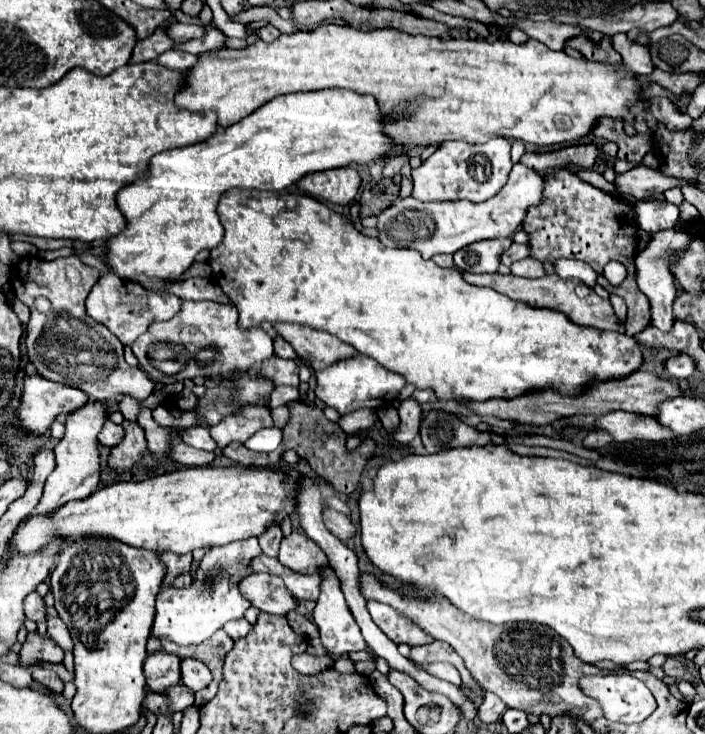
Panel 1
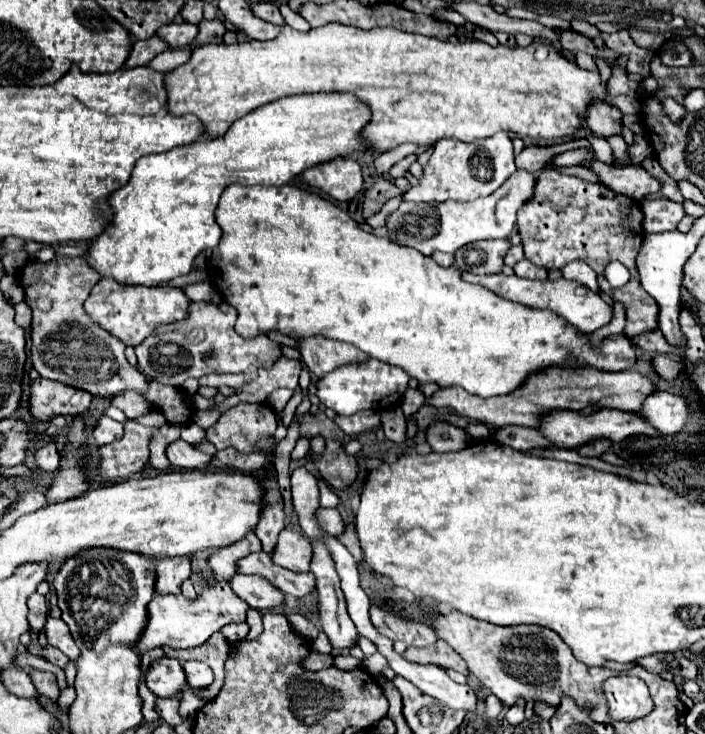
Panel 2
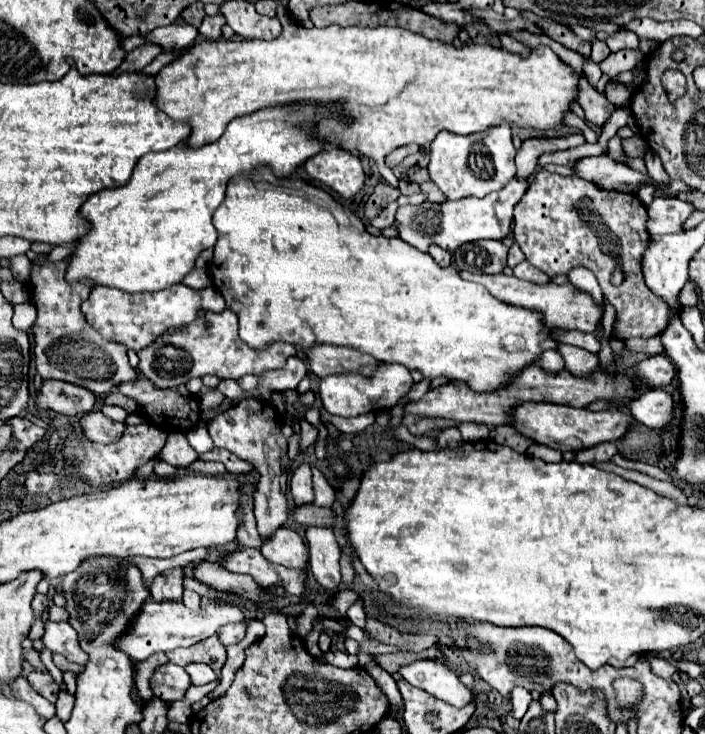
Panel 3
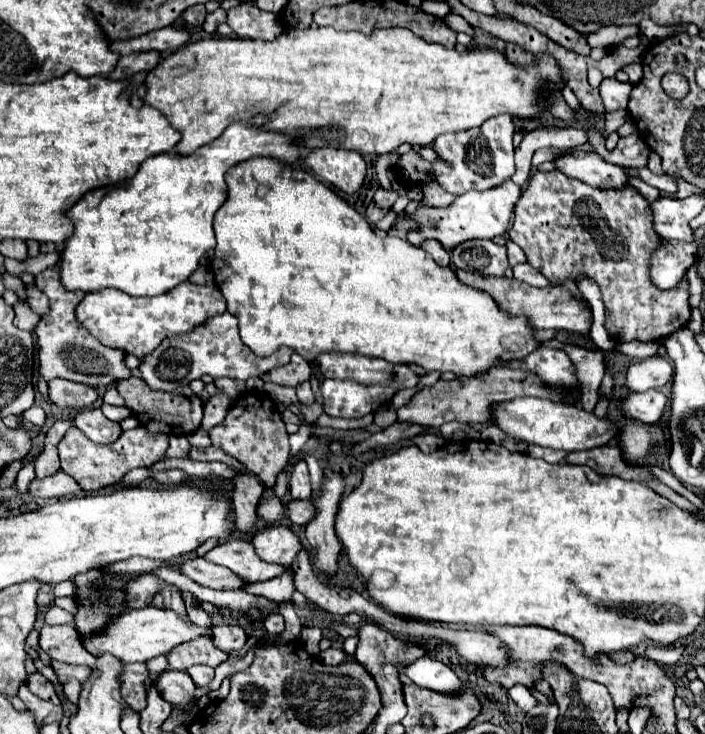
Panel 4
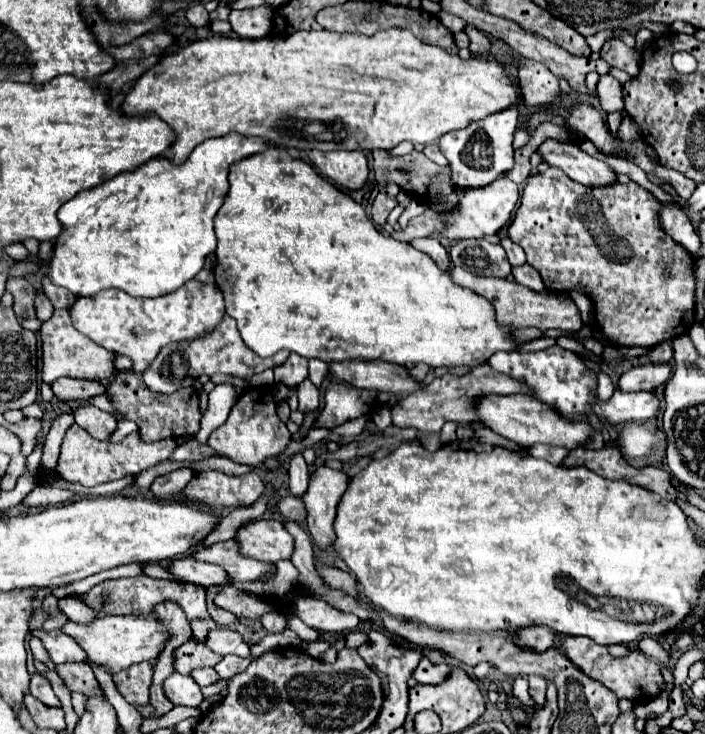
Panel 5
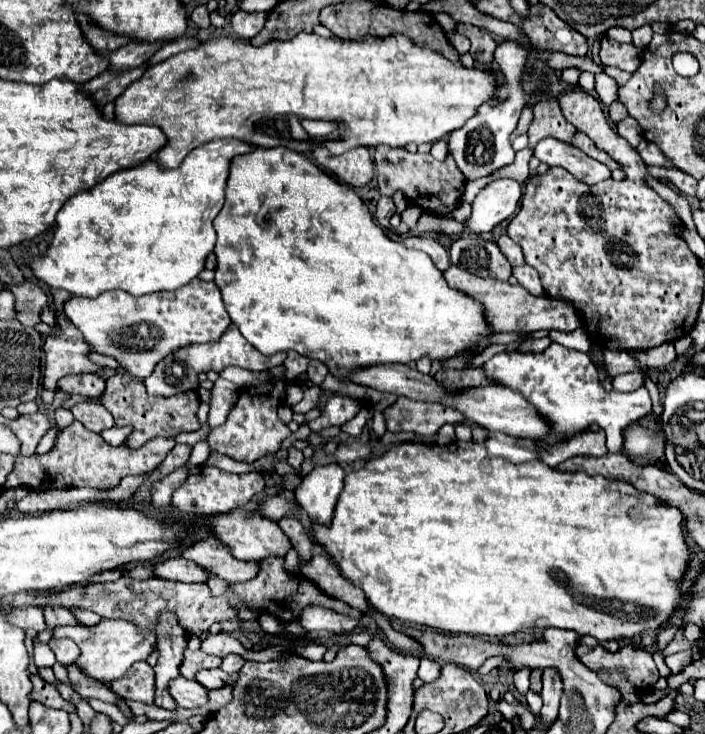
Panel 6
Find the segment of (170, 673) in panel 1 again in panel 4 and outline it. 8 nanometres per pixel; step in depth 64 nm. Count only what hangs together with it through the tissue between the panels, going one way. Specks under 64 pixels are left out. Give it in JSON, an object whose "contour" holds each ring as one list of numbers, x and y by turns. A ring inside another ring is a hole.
{"contour":[[168,670,160,674,158,678,158,692,162,692,162,698,170,704,192,704,194,702,194,690,196,684,192,682,190,674]]}

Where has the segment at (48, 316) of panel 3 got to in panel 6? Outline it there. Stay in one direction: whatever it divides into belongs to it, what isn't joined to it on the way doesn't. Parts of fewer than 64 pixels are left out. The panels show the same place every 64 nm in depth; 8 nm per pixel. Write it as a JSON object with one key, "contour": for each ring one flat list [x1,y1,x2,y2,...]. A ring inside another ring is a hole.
{"contour":[[50,290,54,304,56,304,56,316,58,326,62,330,60,336,46,336,44,340,44,352,46,352,46,370,44,370,44,390,56,392,58,380,66,374,84,374,84,372,98,372,100,366,92,364,86,354,92,350,84,336,76,330,72,322,62,312,62,304,70,298,64,290]]}

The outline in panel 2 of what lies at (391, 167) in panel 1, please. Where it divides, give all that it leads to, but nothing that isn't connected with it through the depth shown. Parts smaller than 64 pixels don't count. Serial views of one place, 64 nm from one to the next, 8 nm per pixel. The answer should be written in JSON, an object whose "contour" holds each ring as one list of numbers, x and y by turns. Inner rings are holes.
{"contour":[[415,154,408,155,398,163,396,163,389,171,389,174,394,178,404,177,412,162,415,161]]}

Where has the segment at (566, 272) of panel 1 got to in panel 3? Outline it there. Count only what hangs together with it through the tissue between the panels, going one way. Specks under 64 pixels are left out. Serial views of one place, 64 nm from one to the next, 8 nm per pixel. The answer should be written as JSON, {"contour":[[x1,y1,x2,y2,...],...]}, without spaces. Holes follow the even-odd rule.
{"contour":[[576,268,576,270,572,270,572,272,568,274,568,278,570,278,570,282,572,282,578,290,590,294,596,304,604,306,602,290,600,290,600,286,598,286,598,282,596,282,596,276,594,276,592,272,586,272,586,268]]}

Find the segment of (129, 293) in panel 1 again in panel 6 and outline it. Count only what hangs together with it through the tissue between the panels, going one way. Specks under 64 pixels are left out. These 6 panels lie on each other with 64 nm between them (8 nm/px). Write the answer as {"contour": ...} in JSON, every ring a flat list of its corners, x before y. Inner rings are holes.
{"contour":[[200,278,190,280,188,284,172,292,152,292,152,294,144,294,136,298,128,292,104,292,98,298,72,296,70,300,64,302,64,310,66,310,66,318,84,334,86,342,92,346,94,352,116,358,118,364,128,374,140,380,148,378,160,360,164,360,166,356,174,354,180,348,190,346,190,344,220,340,232,324,232,320,228,320,228,312,222,306,222,296,220,296,218,286,214,282,204,282]]}

